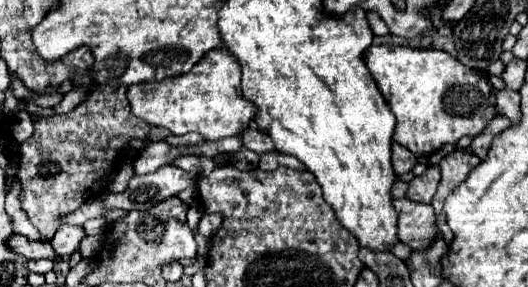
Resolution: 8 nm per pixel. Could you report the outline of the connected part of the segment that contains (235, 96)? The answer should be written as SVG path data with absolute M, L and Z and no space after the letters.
M226 47L208 51L186 75L168 77L160 83L130 85L128 99L132 113L150 125L162 125L174 135L196 131L204 139L238 135L256 115L256 107L240 93L240 67Z

